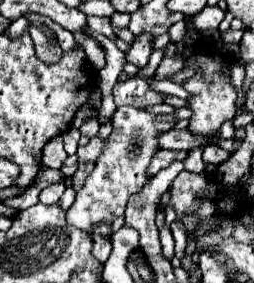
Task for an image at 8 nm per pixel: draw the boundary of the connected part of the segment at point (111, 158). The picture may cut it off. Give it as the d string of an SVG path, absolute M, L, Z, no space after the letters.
M132 105L116 107L116 113L110 119L114 129L96 161L94 171L86 177L84 187L76 193L76 201L66 213L68 223L90 233L92 227L98 225L100 221L112 223L116 217L124 215L130 195L138 193L148 183L148 175L146 175L148 165L152 157L160 151L158 135L174 129L176 121L178 119L174 113L154 115L148 113L144 107L132 107Z

